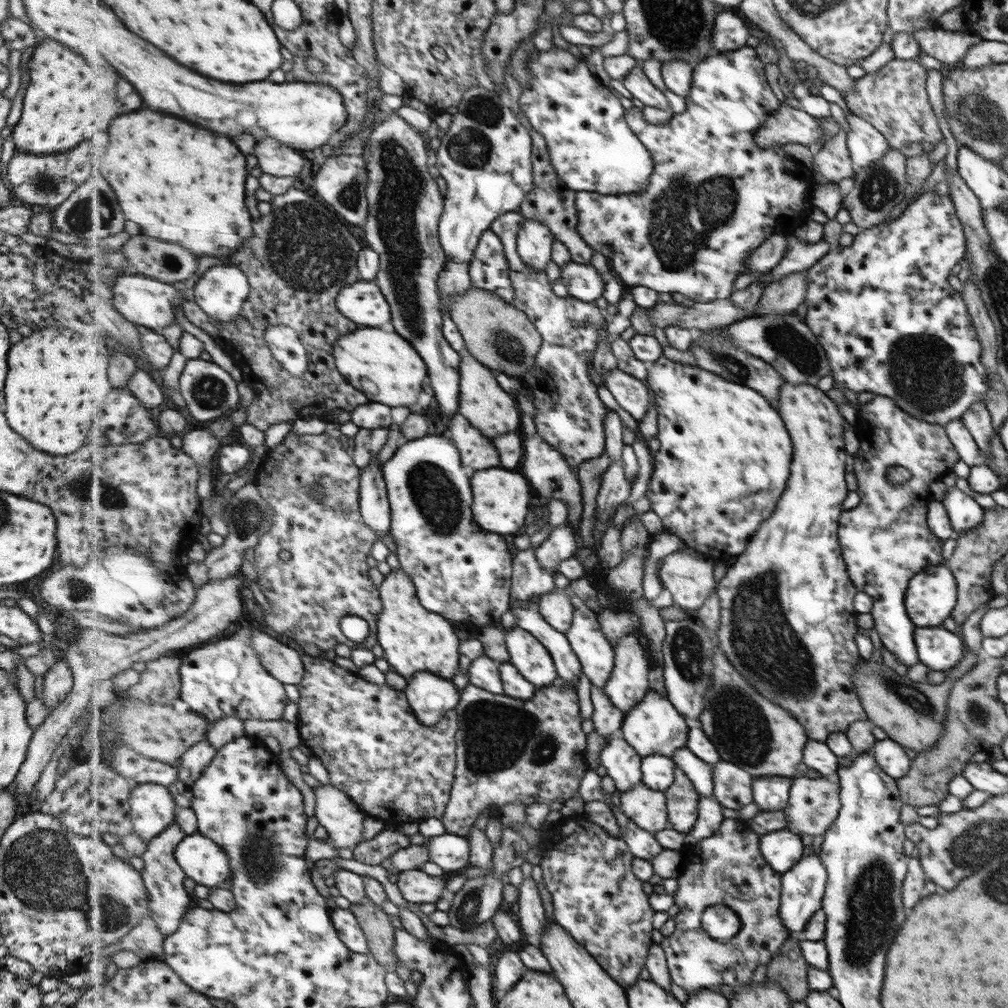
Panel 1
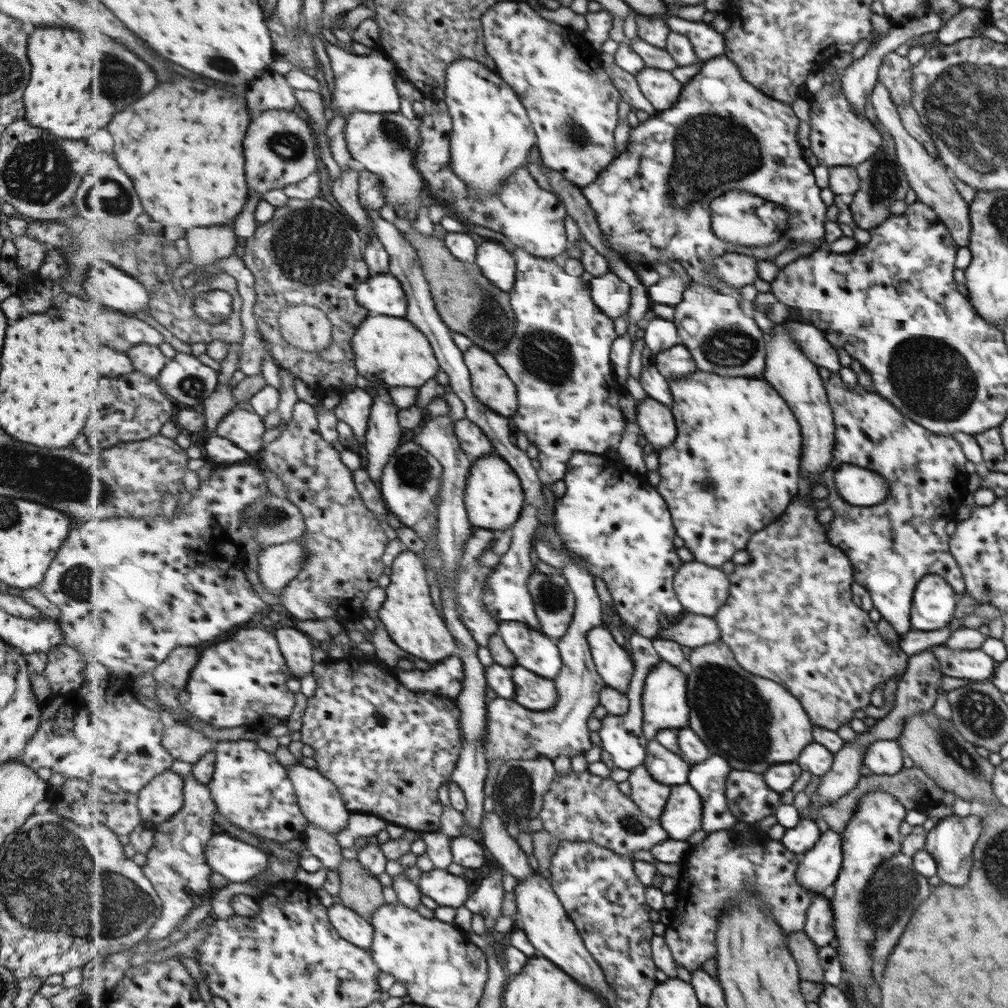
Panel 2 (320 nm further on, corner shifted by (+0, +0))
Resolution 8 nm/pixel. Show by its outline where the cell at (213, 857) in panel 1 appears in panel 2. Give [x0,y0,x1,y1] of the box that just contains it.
[206,831,271,882]

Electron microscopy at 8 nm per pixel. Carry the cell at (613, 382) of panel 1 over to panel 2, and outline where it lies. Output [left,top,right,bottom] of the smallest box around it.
[636,396,678,453]

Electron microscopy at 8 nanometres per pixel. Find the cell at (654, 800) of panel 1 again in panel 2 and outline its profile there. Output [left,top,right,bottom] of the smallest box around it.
[627,764,671,819]

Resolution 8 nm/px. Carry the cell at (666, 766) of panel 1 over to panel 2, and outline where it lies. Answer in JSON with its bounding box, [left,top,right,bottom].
[645,739,693,788]

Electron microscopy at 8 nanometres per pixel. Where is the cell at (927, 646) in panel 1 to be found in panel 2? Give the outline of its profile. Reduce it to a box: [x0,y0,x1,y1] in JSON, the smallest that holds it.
[930,644,996,681]

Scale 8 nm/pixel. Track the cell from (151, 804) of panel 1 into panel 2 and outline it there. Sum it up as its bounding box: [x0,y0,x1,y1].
[138,768,186,828]

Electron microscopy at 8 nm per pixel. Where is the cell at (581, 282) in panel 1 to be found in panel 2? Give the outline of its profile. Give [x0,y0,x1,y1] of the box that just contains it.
[587,272,632,318]

